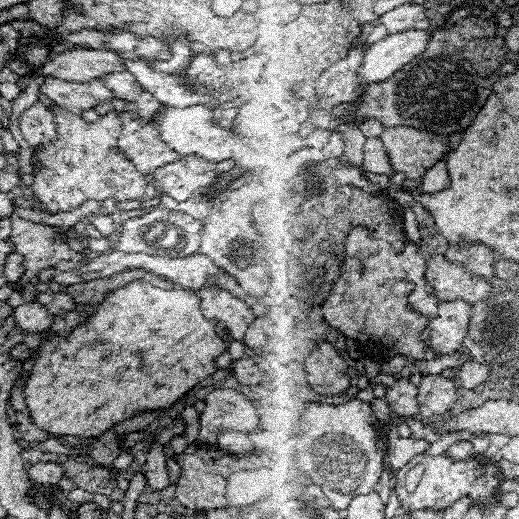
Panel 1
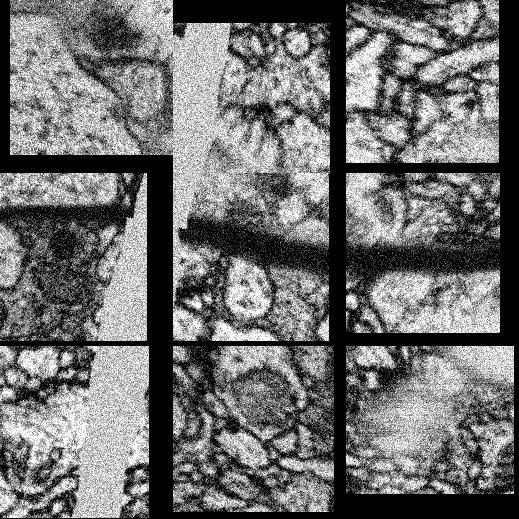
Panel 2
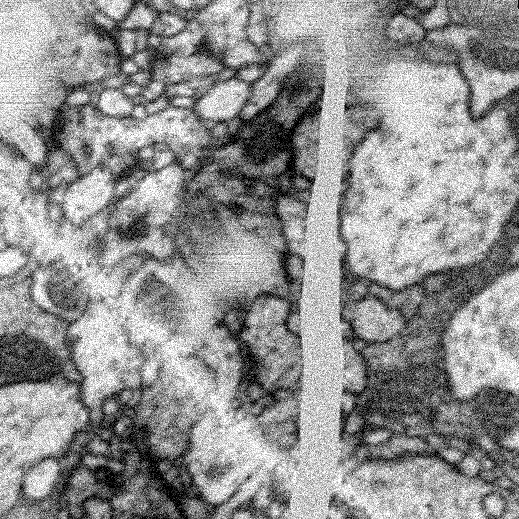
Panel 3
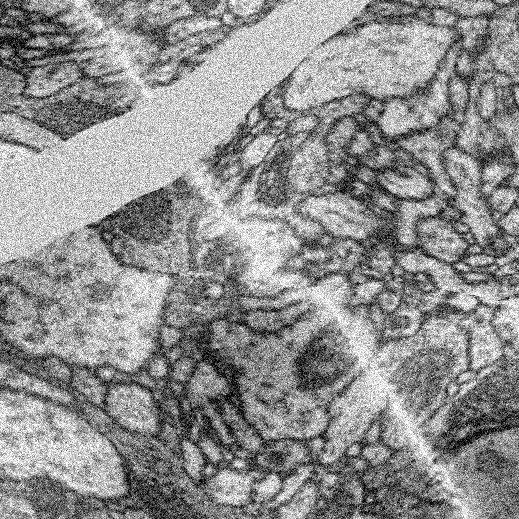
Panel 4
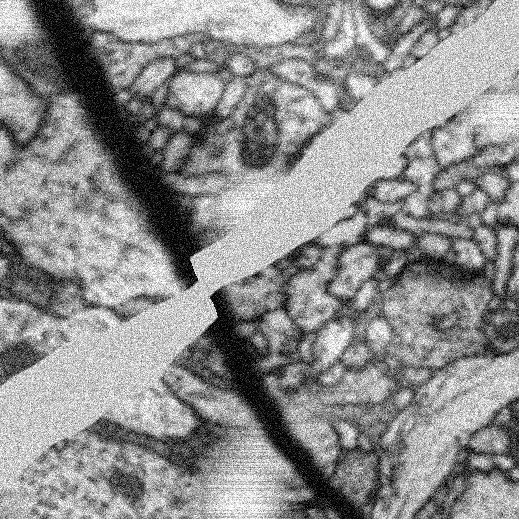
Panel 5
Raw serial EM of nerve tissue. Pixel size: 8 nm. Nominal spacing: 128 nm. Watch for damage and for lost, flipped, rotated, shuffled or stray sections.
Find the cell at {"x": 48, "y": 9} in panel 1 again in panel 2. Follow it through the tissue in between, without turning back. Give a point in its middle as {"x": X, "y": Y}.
{"x": 462, "y": 18}

